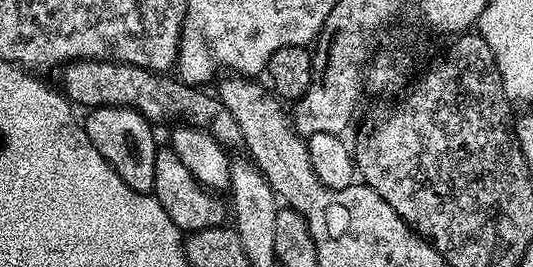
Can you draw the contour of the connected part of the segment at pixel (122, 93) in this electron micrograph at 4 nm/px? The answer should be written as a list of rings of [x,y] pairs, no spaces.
[[[79,58],[76,62],[68,63],[60,74],[60,89],[65,97],[78,107],[126,106],[154,124],[180,120],[182,123],[196,126],[198,130],[205,130],[220,146],[232,148],[242,145],[239,124],[235,124],[235,116],[227,112],[220,98],[212,93],[204,94],[204,89],[191,86],[168,73],[139,68],[126,62]]]

